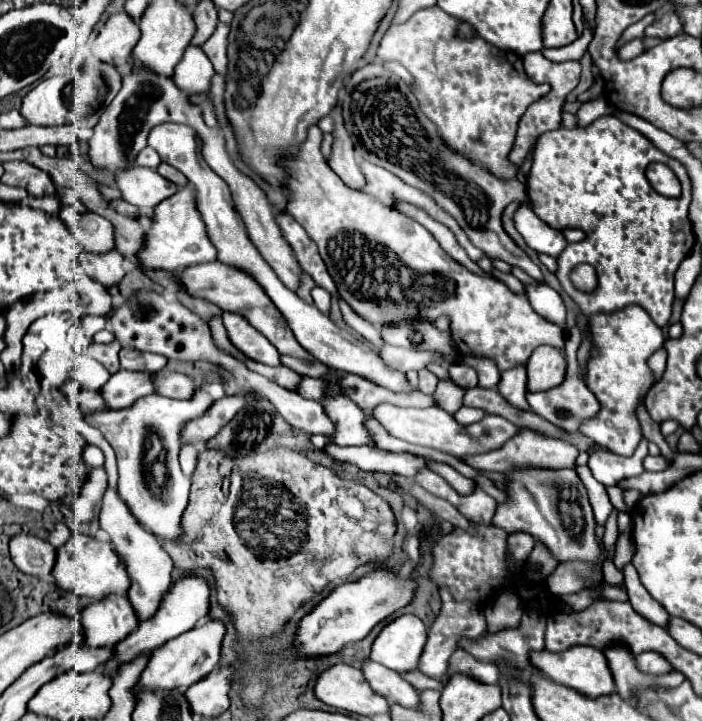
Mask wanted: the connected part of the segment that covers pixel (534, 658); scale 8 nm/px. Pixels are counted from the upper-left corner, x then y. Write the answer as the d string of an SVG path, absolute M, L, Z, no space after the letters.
M574 645L562 653L550 653L550 651L540 651L540 653L530 653L530 663L532 667L540 669L546 677L552 681L578 689L580 693L588 697L600 697L600 695L610 695L614 691L614 679L608 669L608 661L600 649L586 647L586 645Z

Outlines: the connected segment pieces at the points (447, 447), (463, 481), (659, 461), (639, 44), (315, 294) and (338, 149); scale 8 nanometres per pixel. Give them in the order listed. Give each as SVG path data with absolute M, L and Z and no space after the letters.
M390 403L376 405L372 411L372 417L392 435L398 439L404 439L408 443L416 443L422 447L432 447L438 451L444 451L454 457L464 457L464 455L476 455L476 453L488 453L500 449L514 433L518 433L518 427L506 421L504 417L498 415L486 415L482 421L469 426L458 425L454 417L440 407L428 407L428 409L404 409L396 407Z
M426 459L426 465L432 469L432 471L436 471L436 473L440 473L458 493L470 493L474 487L476 487L476 483L472 481L472 479L468 479L468 477L464 477L464 475L460 475L458 471L454 471L450 465L446 465L446 463L438 463L438 461L432 461L432 459Z
M648 455L648 457L642 461L642 465L644 465L646 471L660 471L662 467L670 465L670 461L666 461L662 455L660 455L660 457L652 457L652 455Z
M637 38L626 43L618 50L618 56L622 60L630 60L644 51L643 38Z
M314 287L312 289L312 299L314 299L314 305L320 309L320 311L330 311L330 293L322 287Z
M336 107L332 111L332 117L336 121L336 131L334 131L334 145L332 145L332 157L330 157L330 167L332 171L344 181L346 187L360 191L366 185L366 179L354 159L354 147L352 141L344 129L342 123L342 115L340 115L340 107Z

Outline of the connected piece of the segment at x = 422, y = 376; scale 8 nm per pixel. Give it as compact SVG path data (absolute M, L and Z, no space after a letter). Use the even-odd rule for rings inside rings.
M425 368L420 370L418 374L420 391L432 395L436 390L439 379Z

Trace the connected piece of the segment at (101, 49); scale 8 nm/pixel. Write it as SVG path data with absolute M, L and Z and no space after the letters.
M124 11L118 15L112 15L102 31L98 33L94 45L92 45L92 55L98 57L100 61L106 61L114 65L116 69L124 69L132 47L140 39L140 29L136 21L132 21Z

